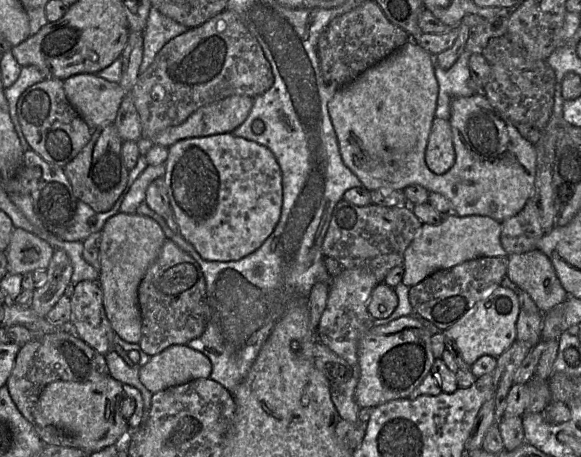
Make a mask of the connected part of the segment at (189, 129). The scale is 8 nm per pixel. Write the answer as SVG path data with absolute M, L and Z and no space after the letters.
M245 95L215 101L197 109L182 124L169 127L149 140L169 148L182 139L231 133L244 123L253 102L253 97Z

